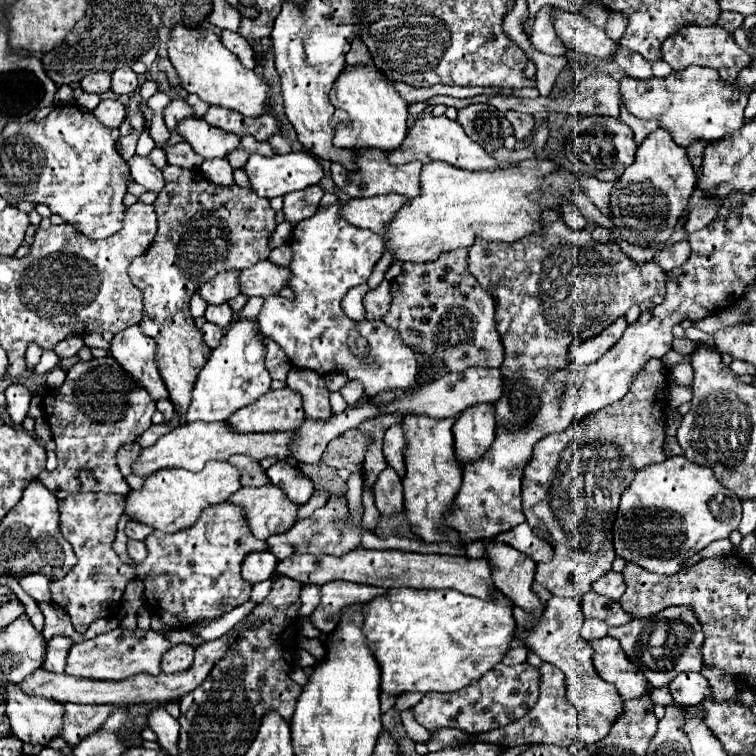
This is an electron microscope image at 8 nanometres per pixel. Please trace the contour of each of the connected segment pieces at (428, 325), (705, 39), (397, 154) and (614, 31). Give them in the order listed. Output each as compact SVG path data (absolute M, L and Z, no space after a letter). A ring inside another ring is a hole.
M453 250L443 252L433 262L423 264L403 264L403 272L391 282L391 308L385 314L383 322L393 328L403 344L413 348L413 352L421 354L427 362L441 364L449 372L463 372L471 366L483 368L499 368L503 362L503 346L501 336L495 328L495 302L485 292L475 276L469 272L469 250ZM451 308L463 308L471 318L471 332L465 332L457 344L447 344L439 340L437 324Z
M689 26L689 28L683 28L679 34L665 40L665 44L661 48L661 56L663 56L663 60L667 60L673 66L673 70L683 70L689 64L715 68L721 74L721 80L727 82L727 84L737 84L739 72L749 68L749 64L753 62L753 58L749 54L745 54L745 52L741 52L741 48L737 48L733 36L727 34L719 26Z
M423 116L415 122L415 126L407 132L405 142L401 144L401 148L397 148L393 154L387 154L389 162L395 166L419 160L423 164L429 162L447 162L455 168L463 168L463 170L497 170L497 168L505 168L507 164L497 162L489 152L485 152L479 144L475 144L465 130L461 128L461 124L445 118L445 116Z
M611 12L611 14L609 14L609 20L607 20L607 28L605 28L607 36L609 36L611 40L619 40L621 34L625 32L625 28L627 28L625 16L621 16L621 12Z

